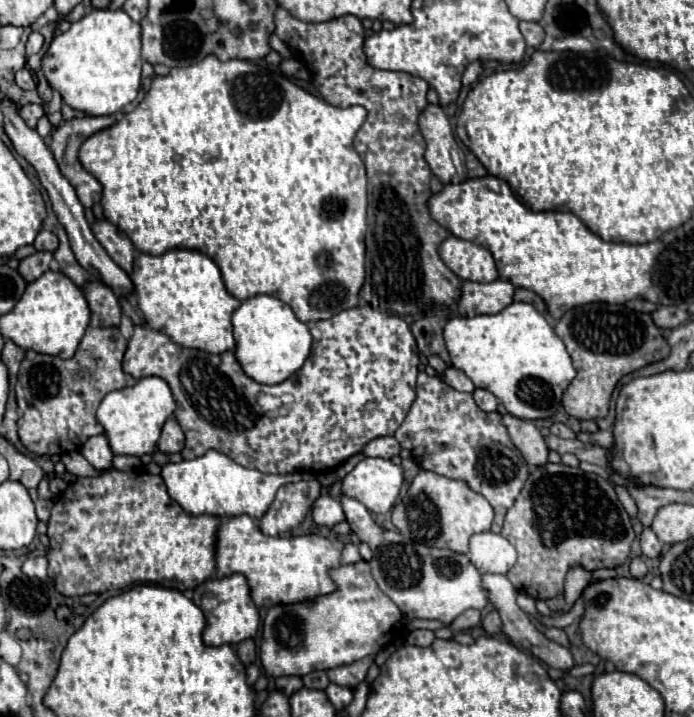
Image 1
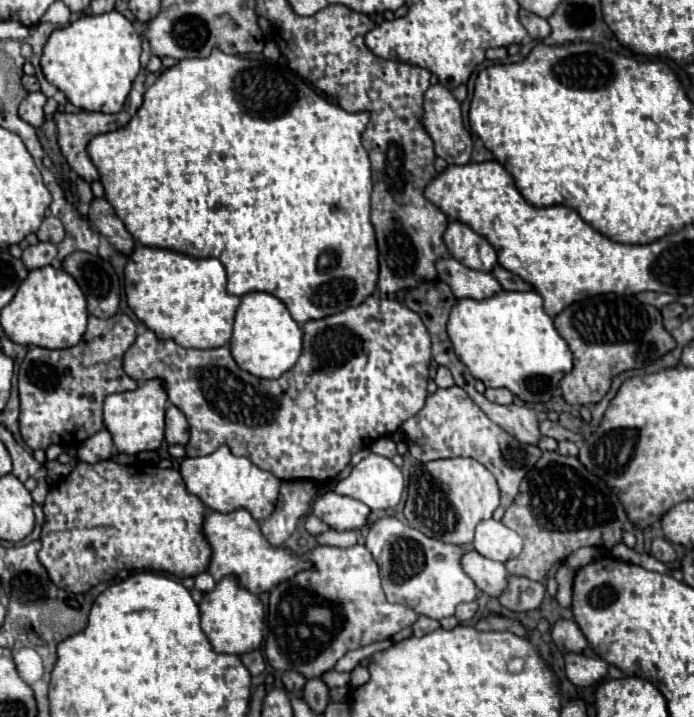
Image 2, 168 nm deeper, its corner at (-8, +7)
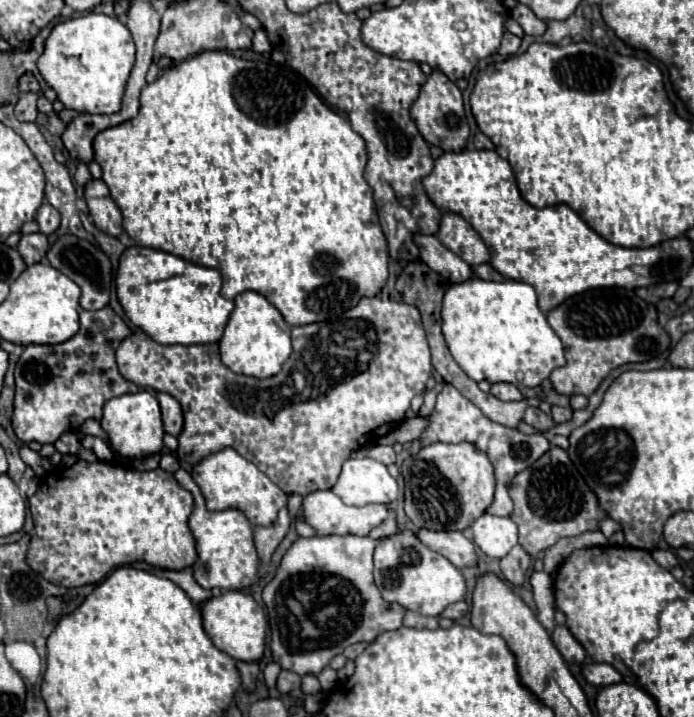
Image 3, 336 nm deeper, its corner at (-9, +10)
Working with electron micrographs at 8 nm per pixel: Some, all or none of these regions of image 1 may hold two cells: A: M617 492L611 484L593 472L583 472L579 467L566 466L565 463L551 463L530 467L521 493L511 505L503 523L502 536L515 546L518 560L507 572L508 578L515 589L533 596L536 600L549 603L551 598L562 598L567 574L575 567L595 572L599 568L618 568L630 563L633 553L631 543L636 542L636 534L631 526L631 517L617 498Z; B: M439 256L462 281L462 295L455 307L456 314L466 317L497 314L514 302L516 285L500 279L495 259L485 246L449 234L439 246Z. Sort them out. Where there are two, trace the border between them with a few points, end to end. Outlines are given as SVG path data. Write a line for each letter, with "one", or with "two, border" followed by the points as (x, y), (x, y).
A: one
B: two, border (499, 279), (497, 278), (488, 283), (471, 280), (462, 281)

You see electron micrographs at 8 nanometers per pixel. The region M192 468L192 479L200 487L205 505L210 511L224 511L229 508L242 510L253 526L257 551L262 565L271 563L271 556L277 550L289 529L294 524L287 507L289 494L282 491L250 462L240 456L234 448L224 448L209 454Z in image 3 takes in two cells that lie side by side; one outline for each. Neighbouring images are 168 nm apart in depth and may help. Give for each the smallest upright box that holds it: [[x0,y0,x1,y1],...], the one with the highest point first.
[[192,448,289,527],[253,505,294,565]]

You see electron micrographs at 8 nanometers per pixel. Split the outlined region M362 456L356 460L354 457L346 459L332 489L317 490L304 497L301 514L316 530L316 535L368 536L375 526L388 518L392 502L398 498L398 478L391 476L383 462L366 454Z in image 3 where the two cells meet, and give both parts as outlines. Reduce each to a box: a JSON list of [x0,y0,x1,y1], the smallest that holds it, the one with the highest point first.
[[331,455,398,506],[301,489,391,536]]

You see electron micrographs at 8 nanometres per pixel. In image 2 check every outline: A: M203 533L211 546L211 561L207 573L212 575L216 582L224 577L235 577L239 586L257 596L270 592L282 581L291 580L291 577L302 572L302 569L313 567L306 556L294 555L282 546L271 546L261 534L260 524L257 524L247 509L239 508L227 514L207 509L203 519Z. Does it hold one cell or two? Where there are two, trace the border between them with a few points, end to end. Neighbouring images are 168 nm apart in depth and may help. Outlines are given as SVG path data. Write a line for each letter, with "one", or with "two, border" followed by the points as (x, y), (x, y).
A: one

